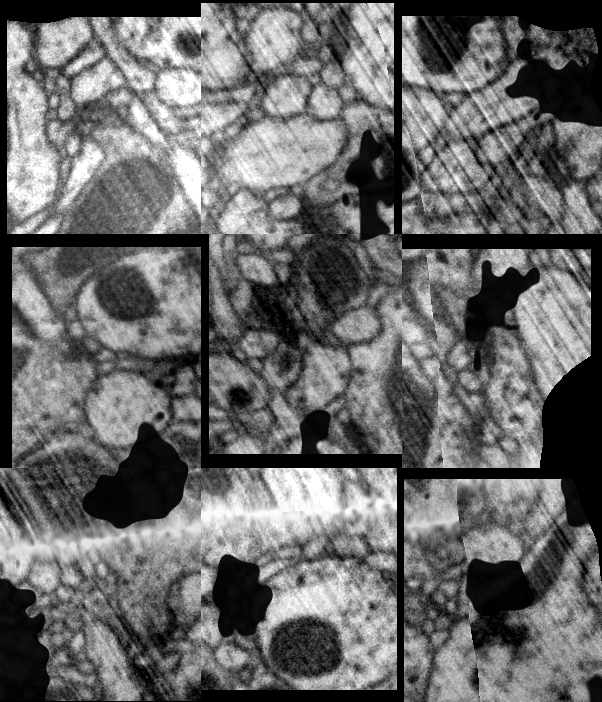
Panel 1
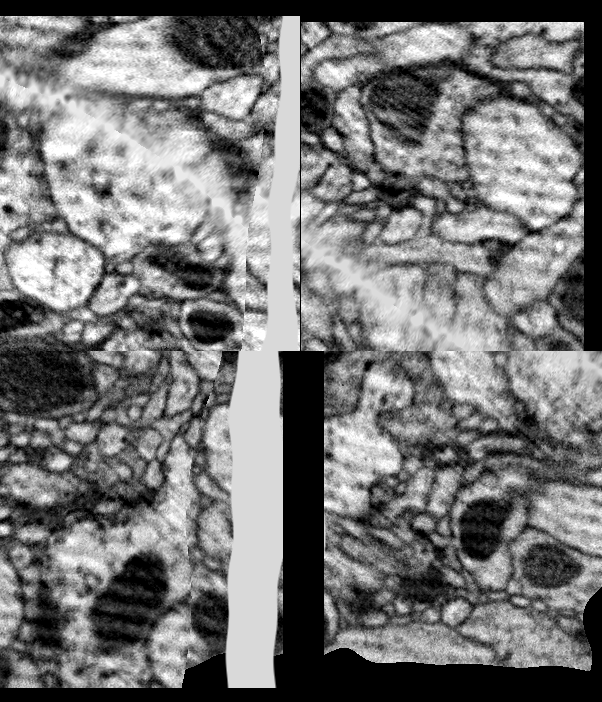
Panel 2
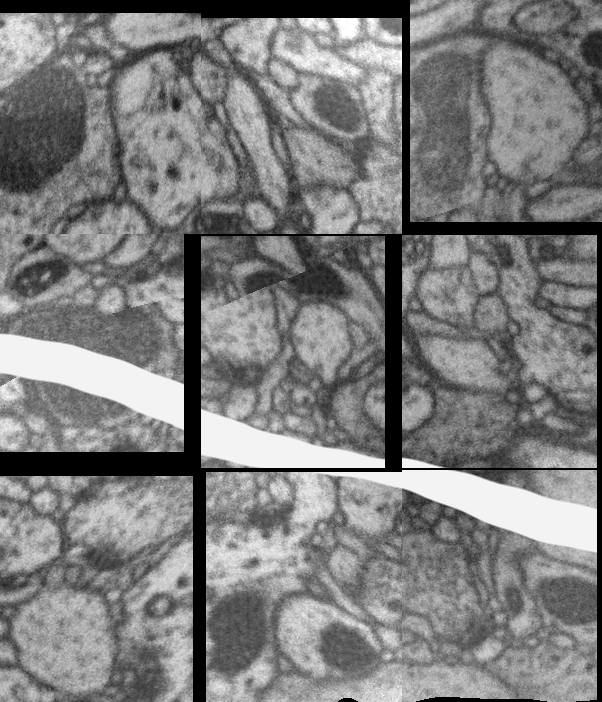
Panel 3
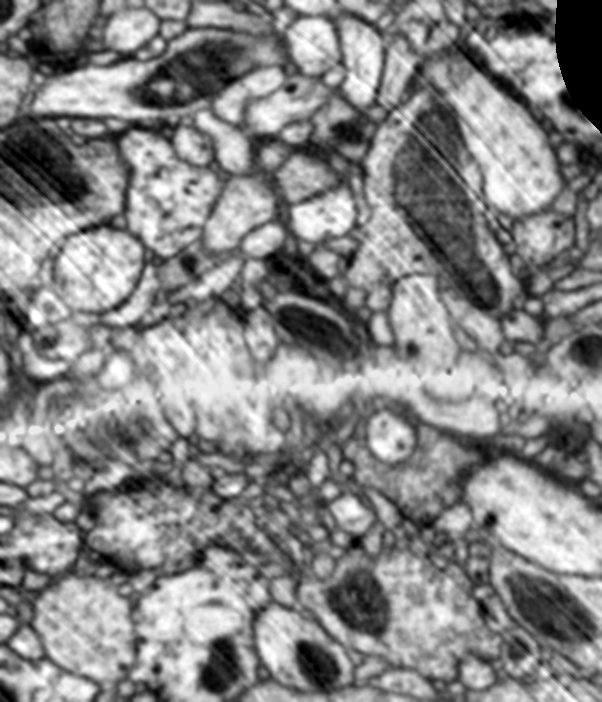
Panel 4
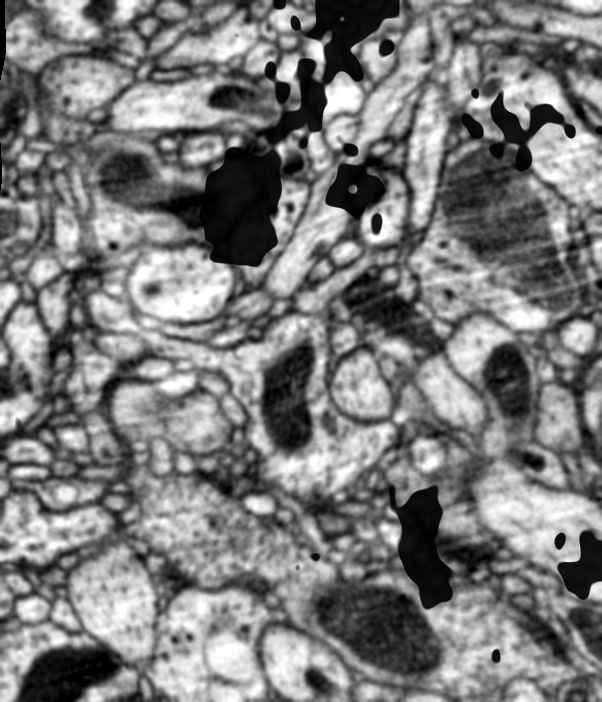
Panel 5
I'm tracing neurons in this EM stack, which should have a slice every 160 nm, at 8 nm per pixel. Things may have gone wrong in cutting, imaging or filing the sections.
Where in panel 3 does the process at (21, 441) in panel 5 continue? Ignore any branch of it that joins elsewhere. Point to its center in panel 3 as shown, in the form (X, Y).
(7, 433)

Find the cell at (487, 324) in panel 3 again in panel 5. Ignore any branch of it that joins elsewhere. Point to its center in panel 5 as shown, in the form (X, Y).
(559, 426)

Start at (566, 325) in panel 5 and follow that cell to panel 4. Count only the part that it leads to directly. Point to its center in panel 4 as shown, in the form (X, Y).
(522, 327)

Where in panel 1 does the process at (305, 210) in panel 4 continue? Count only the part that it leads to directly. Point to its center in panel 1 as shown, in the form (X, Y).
(326, 369)

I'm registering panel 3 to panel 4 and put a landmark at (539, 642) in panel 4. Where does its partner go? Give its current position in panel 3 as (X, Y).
(537, 618)

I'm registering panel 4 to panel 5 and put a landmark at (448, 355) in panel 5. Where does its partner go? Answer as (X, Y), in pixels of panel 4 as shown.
(382, 341)

